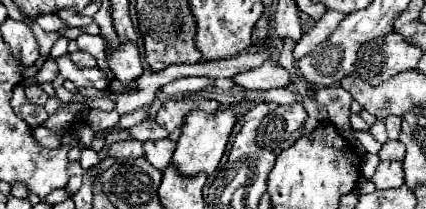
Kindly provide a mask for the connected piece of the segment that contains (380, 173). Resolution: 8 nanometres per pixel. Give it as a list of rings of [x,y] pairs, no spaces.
[[[381,161],[375,175],[371,177],[377,189],[395,189],[403,185],[401,161]]]

